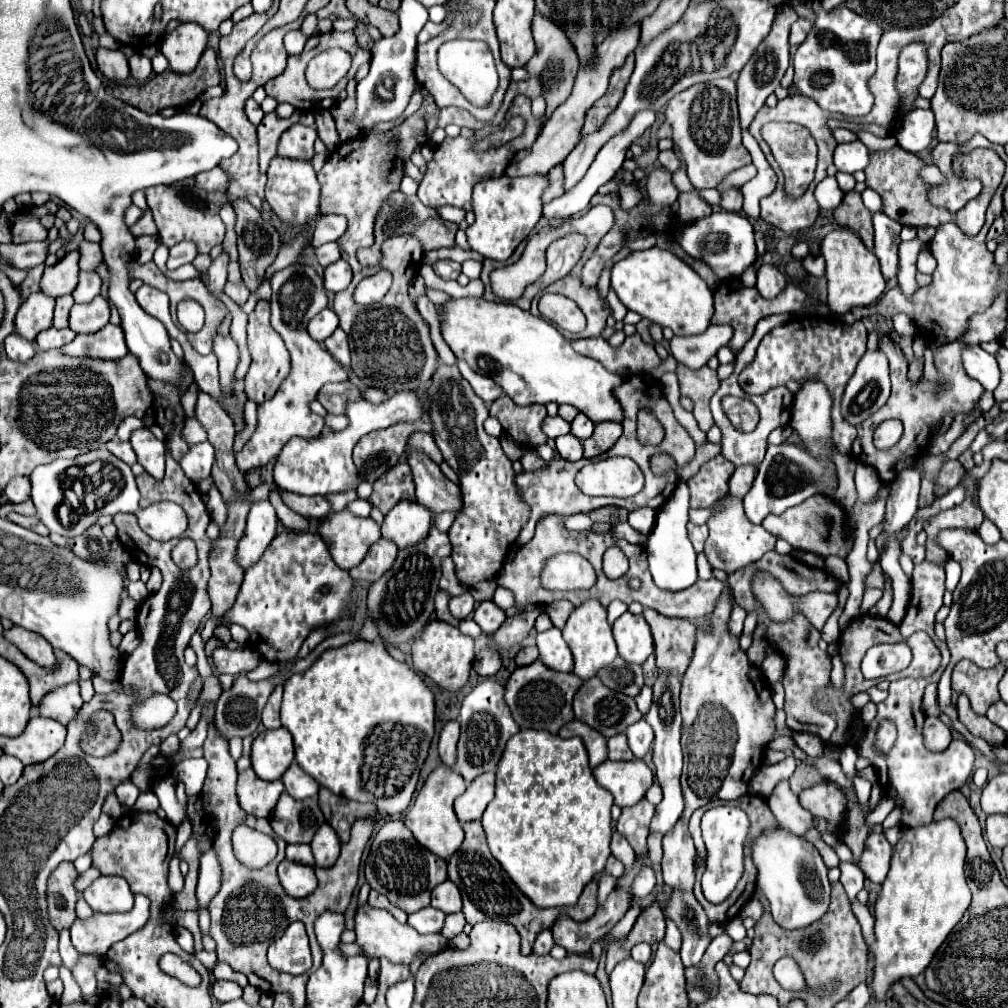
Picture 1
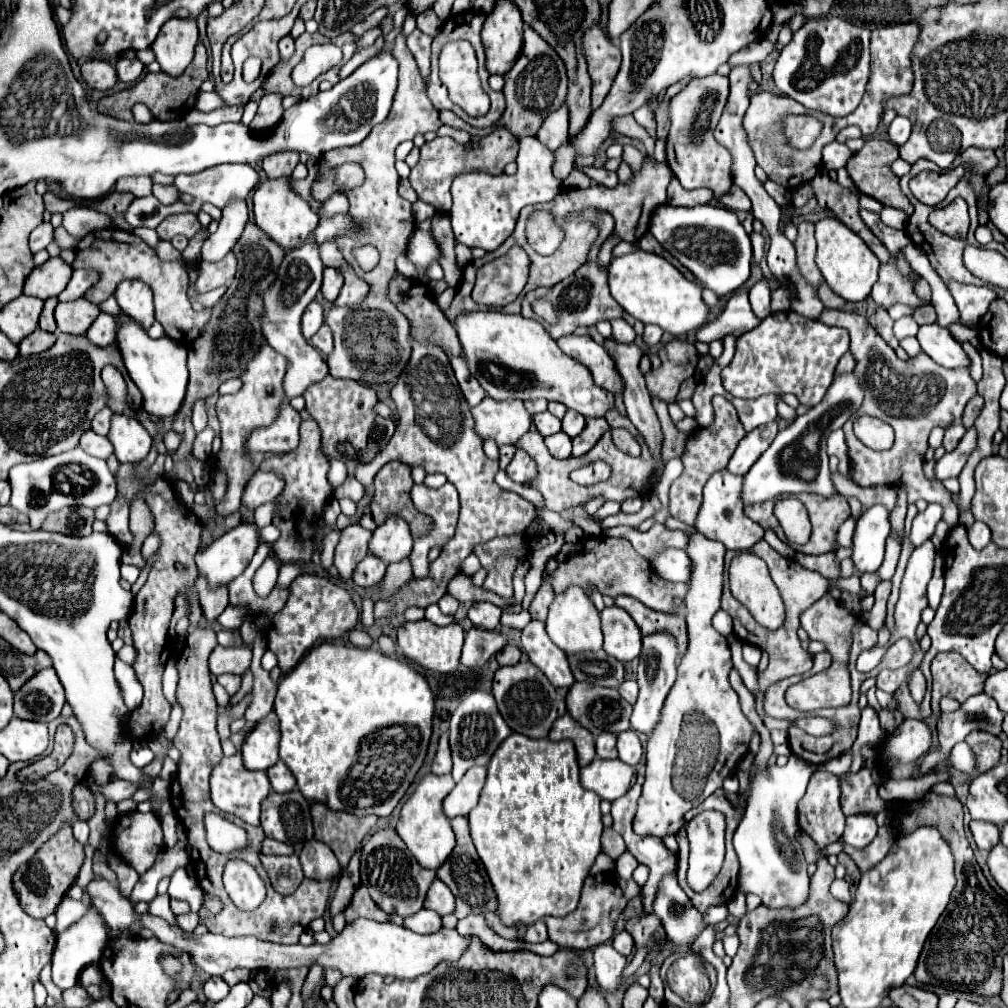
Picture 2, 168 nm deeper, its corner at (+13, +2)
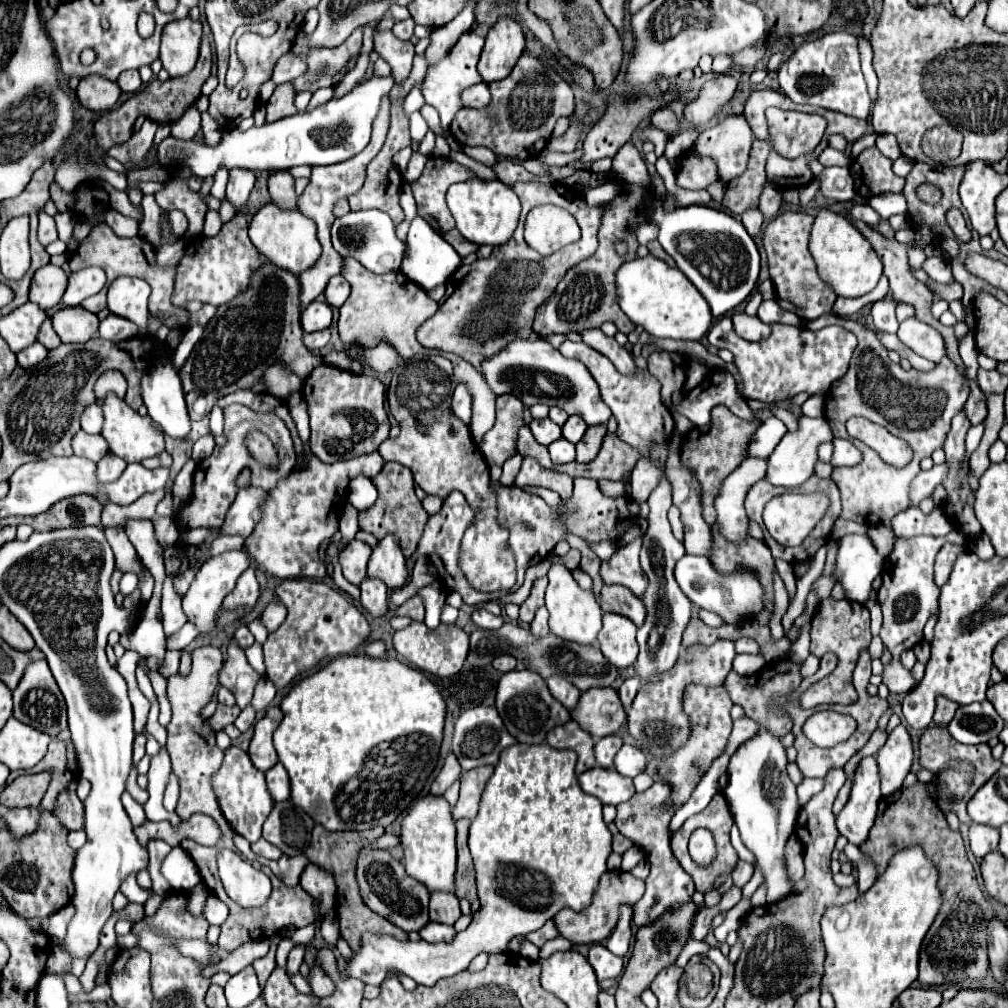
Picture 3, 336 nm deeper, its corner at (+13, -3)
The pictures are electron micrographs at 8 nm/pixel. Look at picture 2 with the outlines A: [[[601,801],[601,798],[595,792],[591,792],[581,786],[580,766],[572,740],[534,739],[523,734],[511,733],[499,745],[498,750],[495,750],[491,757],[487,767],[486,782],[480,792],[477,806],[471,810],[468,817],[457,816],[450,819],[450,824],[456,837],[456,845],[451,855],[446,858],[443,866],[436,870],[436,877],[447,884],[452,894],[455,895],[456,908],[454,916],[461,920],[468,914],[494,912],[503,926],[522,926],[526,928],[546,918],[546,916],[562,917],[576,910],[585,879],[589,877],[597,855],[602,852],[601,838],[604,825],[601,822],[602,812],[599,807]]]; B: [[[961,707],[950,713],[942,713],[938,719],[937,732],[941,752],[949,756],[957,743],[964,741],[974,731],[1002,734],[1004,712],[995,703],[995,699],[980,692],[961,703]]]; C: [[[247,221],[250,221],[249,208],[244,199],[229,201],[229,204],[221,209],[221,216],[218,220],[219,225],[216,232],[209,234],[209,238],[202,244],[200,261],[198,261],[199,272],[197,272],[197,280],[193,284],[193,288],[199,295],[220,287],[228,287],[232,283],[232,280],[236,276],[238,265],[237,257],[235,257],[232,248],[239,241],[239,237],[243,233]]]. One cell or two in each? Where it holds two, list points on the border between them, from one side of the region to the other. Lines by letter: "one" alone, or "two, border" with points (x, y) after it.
A: two, border (468, 817), (470, 838), (494, 890), (497, 902), (494, 912)
B: one
C: two, border (231, 251), (216, 261), (200, 260)

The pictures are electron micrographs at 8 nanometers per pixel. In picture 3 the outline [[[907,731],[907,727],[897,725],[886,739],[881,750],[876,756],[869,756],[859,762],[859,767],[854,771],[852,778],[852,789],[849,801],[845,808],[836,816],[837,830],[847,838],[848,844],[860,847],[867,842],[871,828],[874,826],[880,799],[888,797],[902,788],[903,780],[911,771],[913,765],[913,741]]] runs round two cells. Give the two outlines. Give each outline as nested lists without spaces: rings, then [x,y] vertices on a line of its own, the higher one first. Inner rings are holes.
[[[897,725],[876,754],[881,778],[882,798],[888,797],[902,788],[903,780],[913,765],[913,741],[907,727]]]
[[[876,756],[865,757],[854,771],[849,801],[836,816],[837,830],[847,838],[848,844],[860,847],[867,842],[881,798],[881,778]]]

